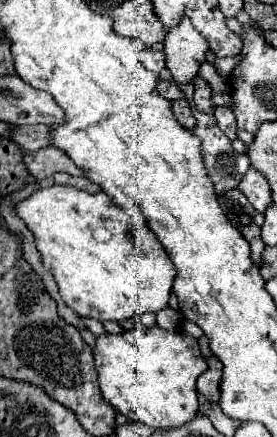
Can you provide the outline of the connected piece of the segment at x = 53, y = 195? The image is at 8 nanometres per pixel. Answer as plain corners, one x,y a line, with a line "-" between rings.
43,186
35,190
29,198
17,202
17,216
27,224
27,228
35,236
35,246
41,254
43,266
55,276
59,286
59,294
63,302
83,318
95,320
115,320
121,322
125,318
133,318
145,312
159,312
167,306
169,292
175,278
175,268
167,258
161,244
147,230
147,236
133,242
127,232
133,226
133,218
113,206
111,198
105,192
89,194
85,190
77,190
73,186

